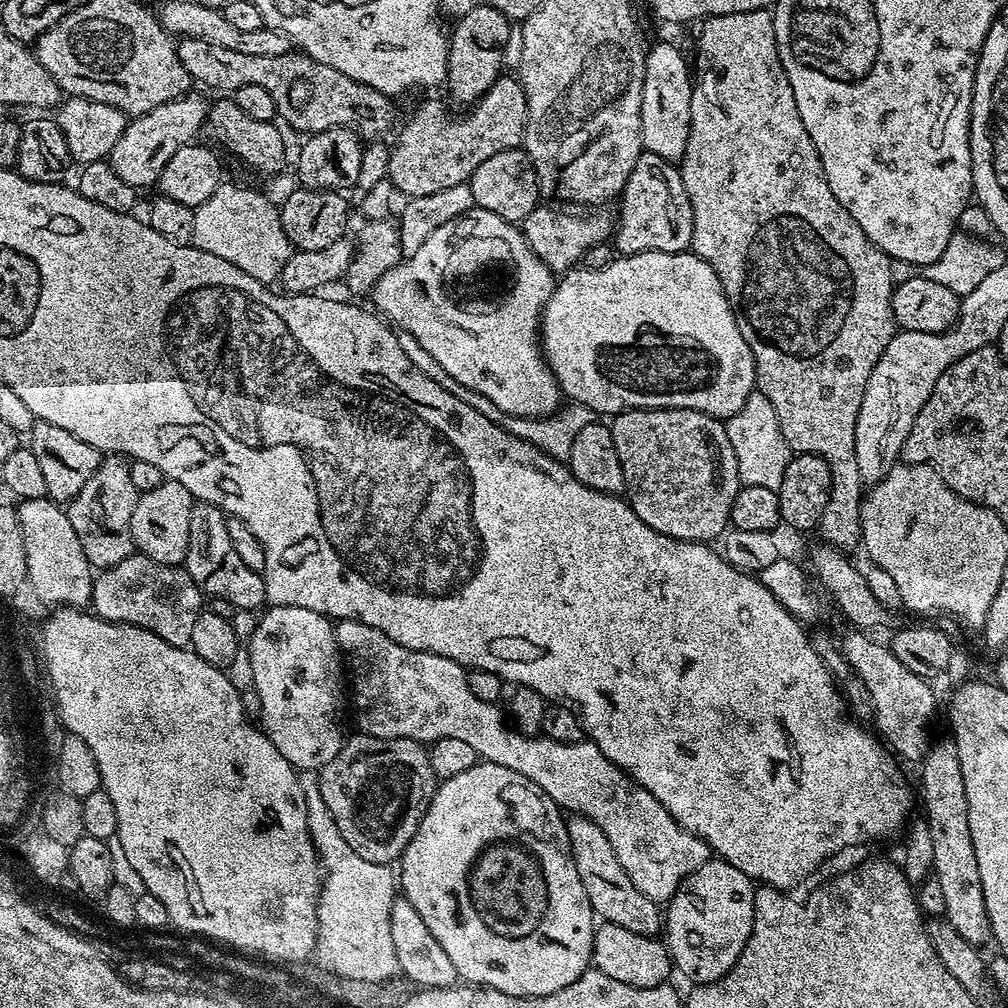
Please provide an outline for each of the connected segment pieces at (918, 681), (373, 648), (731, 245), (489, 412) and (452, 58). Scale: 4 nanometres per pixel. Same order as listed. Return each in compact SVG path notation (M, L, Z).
M848 630L844 640L842 636L842 651L846 662L852 667L855 679L860 679L861 686L872 699L872 712L876 715L875 731L901 761L923 761L930 747L928 727L936 712L936 696L932 693L931 683L902 666L887 643L879 644L868 636L871 635L864 630Z
M357 620L335 621L334 631L350 677L350 704L356 707L356 724L360 727L357 729L363 735L421 742L459 738L475 750L481 761L520 772L527 780L538 785L556 803L557 808L568 814L590 818L594 826L606 834L610 846L614 846L614 854L618 856L634 885L657 902L671 900L680 888L680 883L710 859L708 844L685 830L652 794L636 785L618 766L614 766L610 758L606 758L591 740L585 738L577 744L563 744L543 734L524 736L509 723L503 711L499 712L496 704L474 698L468 685L468 672L458 662L438 654L410 650L394 642L394 638L386 638L382 630L374 630L374 626L366 626Z
M759 8L758 10L750 10L749 12L735 12L734 14L709 16L699 25L699 28L700 56L712 68L706 69L701 76L698 76L692 89L692 97L690 98L690 134L686 138L684 157L678 162L680 177L686 186L686 194L690 198L690 206L694 210L694 234L692 235L691 251L695 252L697 256L701 256L718 274L718 282L722 282L722 290L730 302L732 313L736 316L738 330L742 330L742 338L746 338L746 346L750 346L750 354L754 356L756 388L760 394L770 400L770 405L773 406L774 412L777 414L778 426L781 427L782 437L784 437L785 441L789 444L791 451L796 454L801 452L813 452L815 456L822 457L830 466L830 482L832 485L830 486L830 498L826 502L826 510L822 510L822 518L818 525L818 533L820 532L819 539L825 544L831 544L833 548L849 550L848 548L854 547L855 544L857 547L862 540L860 534L860 506L866 495L864 479L862 478L862 474L858 474L858 454L854 450L854 434L858 426L858 410L862 410L862 394L866 394L866 382L870 382L870 374L874 370L878 358L882 358L886 346L890 346L892 337L895 336L898 331L896 319L892 313L894 264L885 252L878 246L874 246L874 242L870 242L870 238L866 238L866 234L862 234L862 226L858 226L858 222L854 222L854 218L850 218L850 214L846 214L842 202L838 202L838 198L834 198L834 194L830 194L830 186L826 182L826 174L822 170L822 162L818 158L818 150L814 150L814 142L810 142L810 134L806 134L806 126L802 126L802 118L798 114L798 105L794 102L794 90L790 90L790 78L786 78L786 70L780 61L778 46L776 45L776 35L774 34L772 12L767 8Z
M441 375L439 381L442 390L450 390L450 394L454 394L454 398L466 402L466 406L474 406L474 410L478 410L478 414L483 414L484 417L490 418L490 422L502 426L502 430L530 442L550 458L561 462L566 462L570 458L570 449L573 447L574 438L577 437L579 430L588 423L594 423L598 420L597 413L591 412L584 404L575 402L569 403L567 405L569 408L567 406L561 407L550 416L511 416L498 410L498 406L494 406L494 402L490 402L490 398L486 398L486 394L478 394L478 390L470 390L454 378Z
M486 2L474 6L470 14L459 17L455 24L456 29L450 32L446 89L452 95L453 105L471 106L484 97L484 92L490 90L505 71L506 49L514 36L514 24L504 17L502 10L494 10L494 6Z

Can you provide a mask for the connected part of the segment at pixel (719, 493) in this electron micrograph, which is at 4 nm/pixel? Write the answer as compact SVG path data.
M630 408L613 415L610 420L614 448L625 475L626 499L634 514L670 538L689 540L695 544L716 542L730 524L730 506L742 486L738 459L727 437L725 425L715 416L707 416L689 408Z

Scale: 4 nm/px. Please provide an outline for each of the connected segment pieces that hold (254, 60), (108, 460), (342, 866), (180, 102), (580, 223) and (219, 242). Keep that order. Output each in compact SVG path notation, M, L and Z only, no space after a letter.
M181 39L176 44L176 53L182 66L186 66L186 70L192 75L193 81L197 85L205 84L206 87L213 88L216 94L235 94L238 86L266 86L270 98L274 98L277 117L281 121L284 119L296 132L311 134L331 128L351 128L361 138L380 138L392 124L393 101L390 97L360 84L354 78L346 78L346 74L334 70L334 66L326 66L299 50L276 56L256 56L242 54L238 50L226 50L226 46L214 46L214 42Z
M108 454L101 459L98 470L86 486L78 490L74 499L67 501L70 526L74 526L74 534L78 534L78 542L82 542L82 550L93 569L109 568L133 555L130 518L134 514L137 495L128 464L119 455Z
M301 775L300 789L304 792L308 833L322 869L322 887L316 900L314 960L321 969L342 978L376 983L389 980L400 971L394 941L390 939L390 906L398 898L397 877L389 865L366 862L366 858L350 850L334 818L330 818L330 810L326 810L326 802L322 802L315 775Z
M189 94L180 96L176 100L166 102L162 106L154 106L154 110L145 116L129 119L122 138L114 145L114 150L108 155L108 163L112 165L114 174L130 182L137 190L144 190L159 181L162 170L182 146L193 143L200 132L200 127L205 127L208 118L209 101L200 96Z
M537 206L526 214L522 222L522 231L530 250L542 258L542 262L553 274L563 274L583 261L586 250L590 246L605 243L613 235L614 220L604 210L588 210L585 216L575 216L575 211L559 212L556 208Z
M228 182L220 183L214 194L195 208L191 245L198 250L206 250L206 254L226 258L226 262L238 266L238 270L250 274L250 278L265 286L279 281L282 266L294 251L286 238L286 230L282 230L279 207L252 188Z

